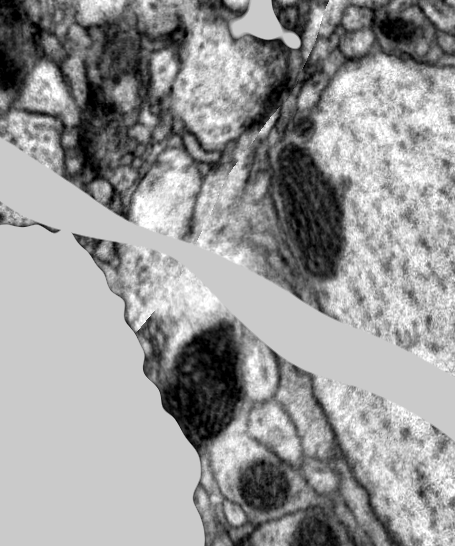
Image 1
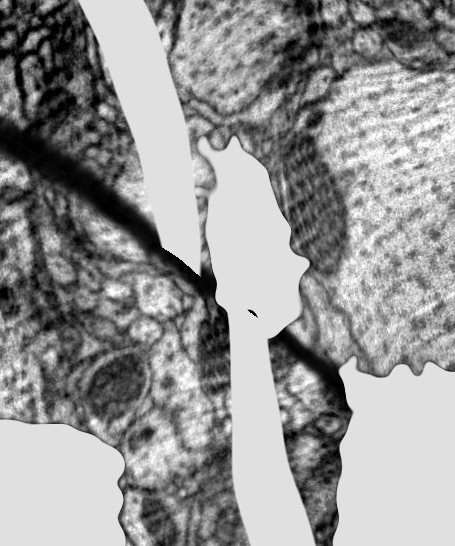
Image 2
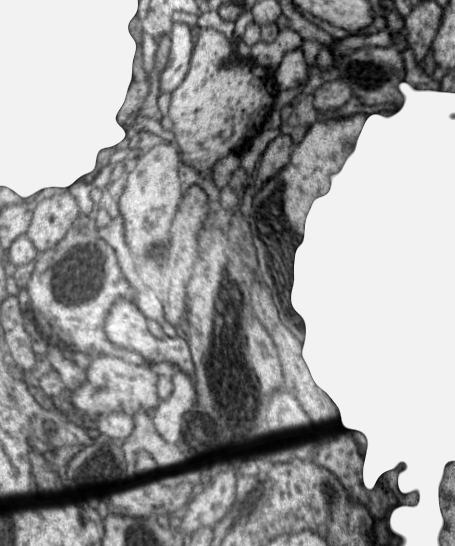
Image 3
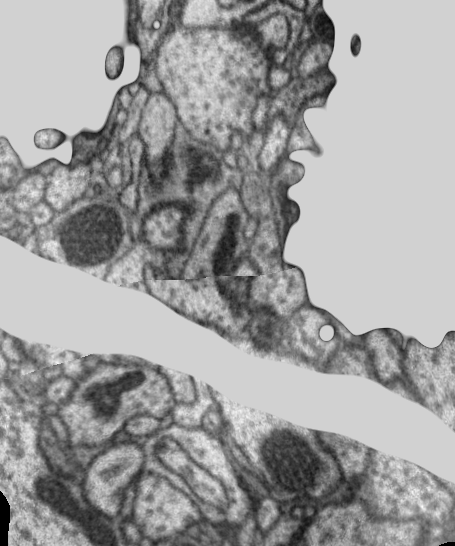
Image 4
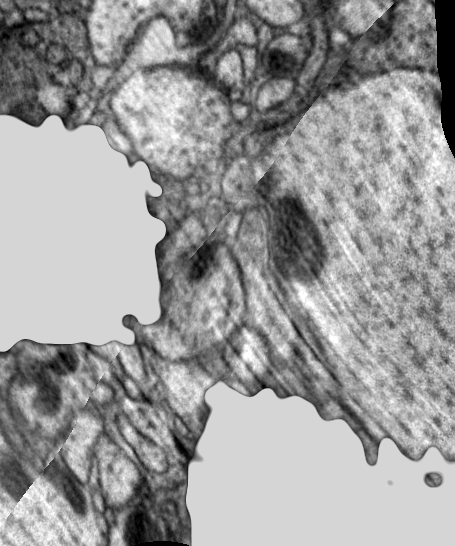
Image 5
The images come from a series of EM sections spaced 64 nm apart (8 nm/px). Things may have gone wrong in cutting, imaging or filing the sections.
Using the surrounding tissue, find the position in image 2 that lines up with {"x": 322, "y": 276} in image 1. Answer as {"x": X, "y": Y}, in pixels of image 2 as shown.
{"x": 323, "y": 272}

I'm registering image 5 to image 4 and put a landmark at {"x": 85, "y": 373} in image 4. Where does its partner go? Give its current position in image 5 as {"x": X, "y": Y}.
{"x": 28, "y": 349}

